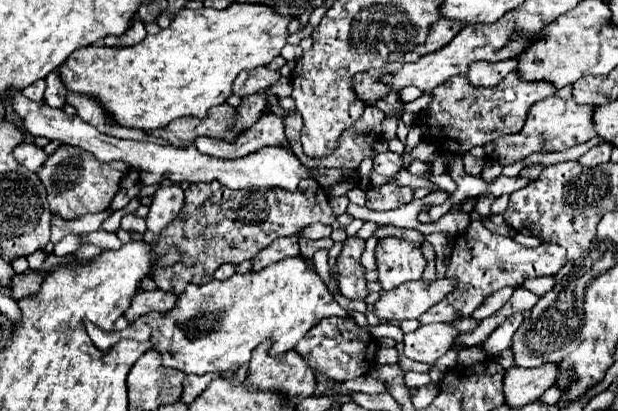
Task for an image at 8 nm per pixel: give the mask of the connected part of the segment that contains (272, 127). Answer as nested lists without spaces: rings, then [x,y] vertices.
[[[264,113],[260,121],[246,133],[240,135],[234,143],[210,139],[210,137],[198,137],[194,145],[200,149],[200,153],[214,155],[214,157],[242,157],[246,153],[252,153],[264,145],[274,147],[290,147],[288,139],[284,135],[284,121],[282,117],[274,113]]]

